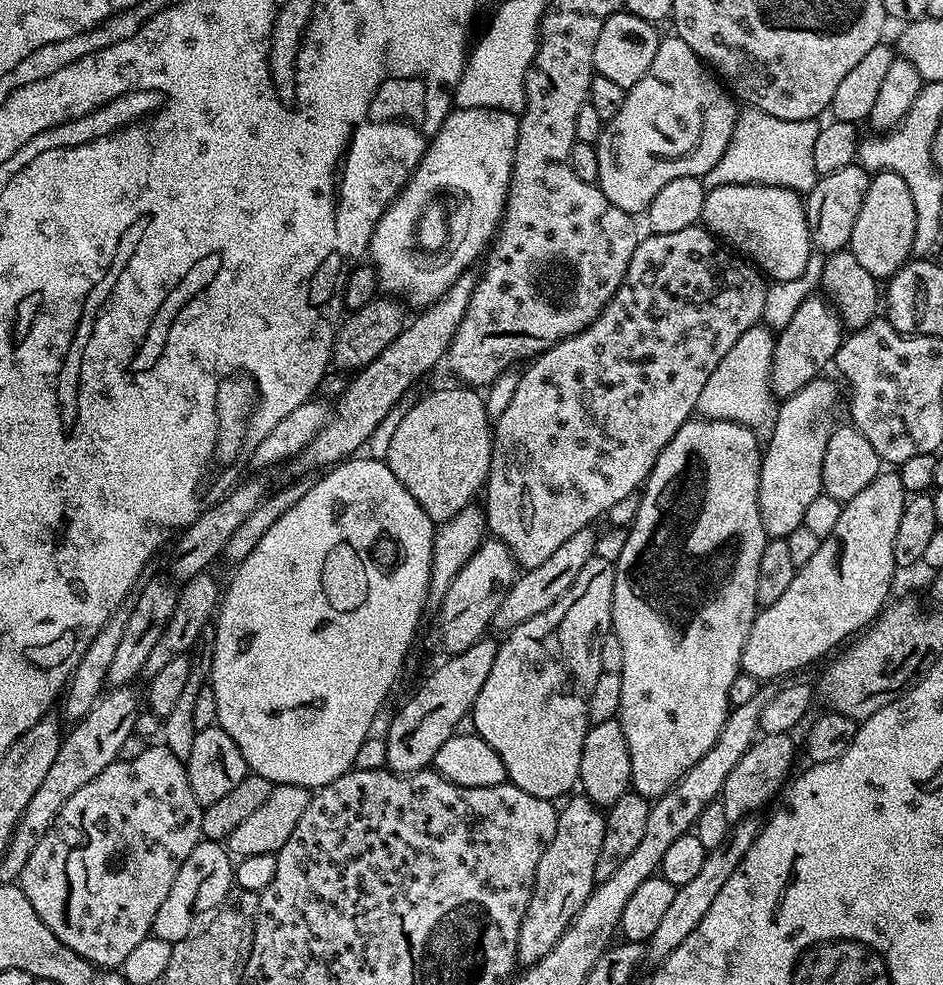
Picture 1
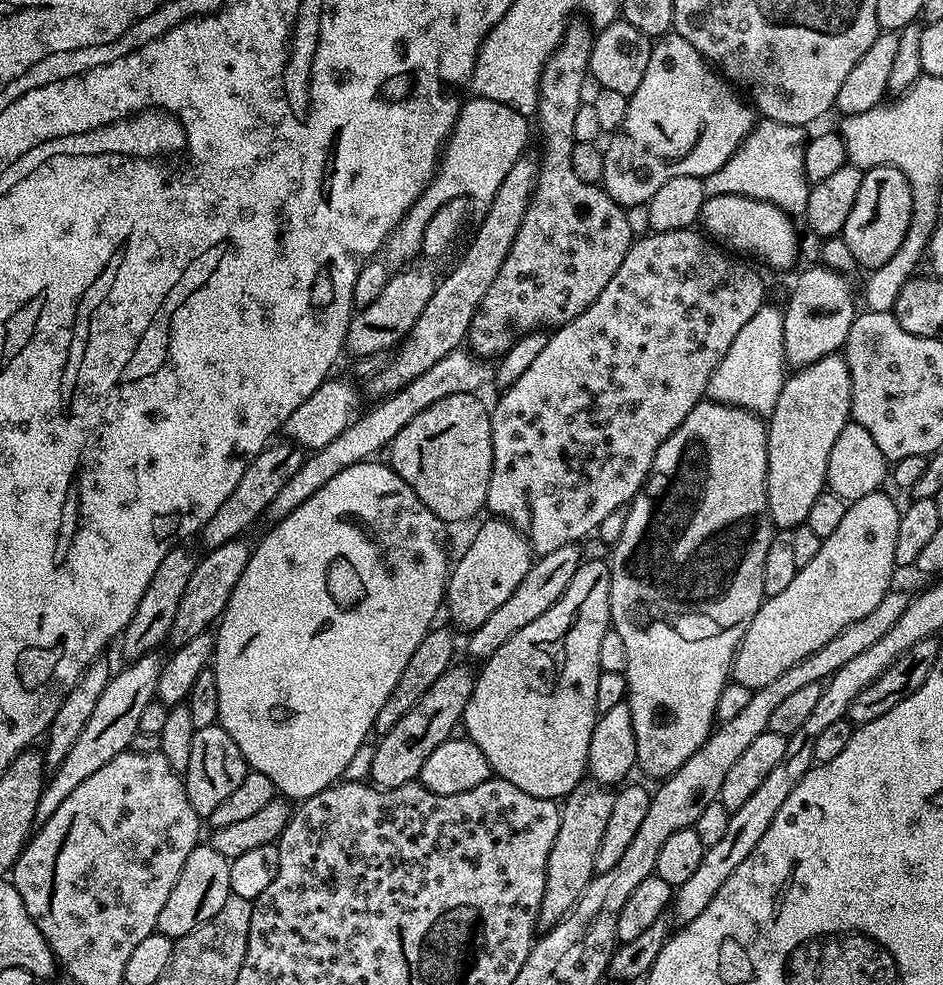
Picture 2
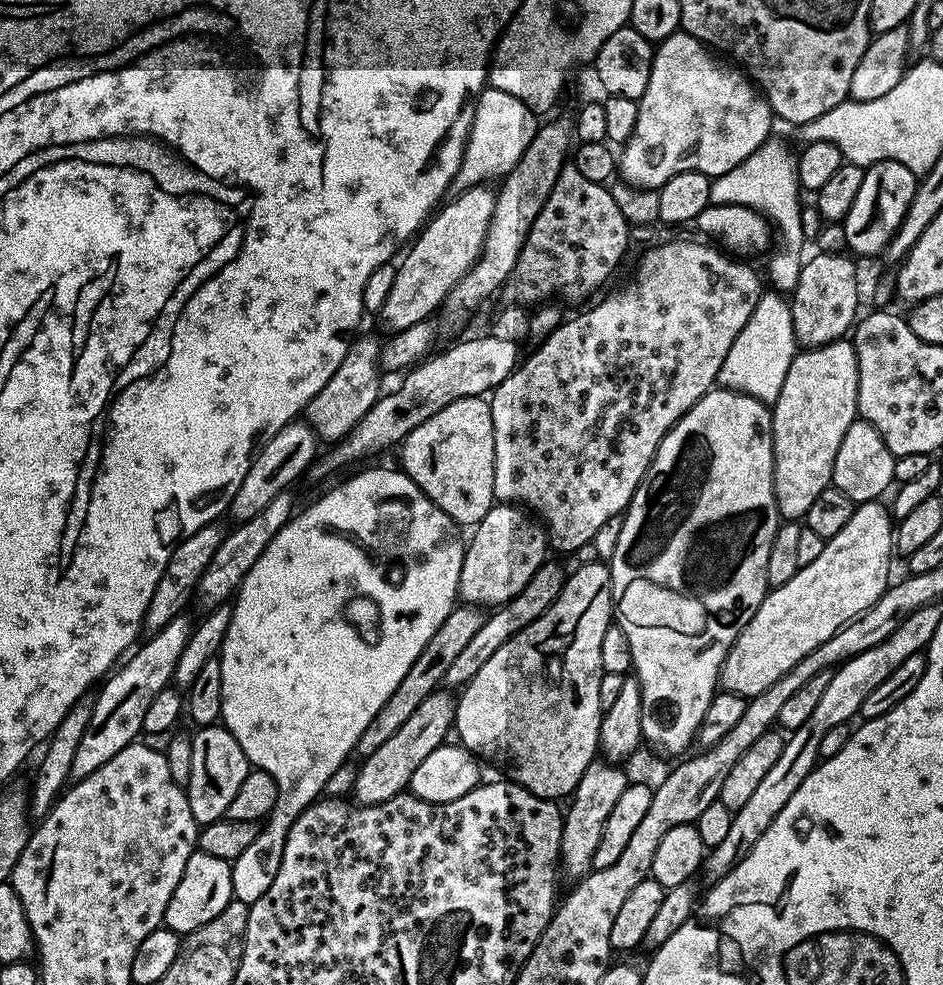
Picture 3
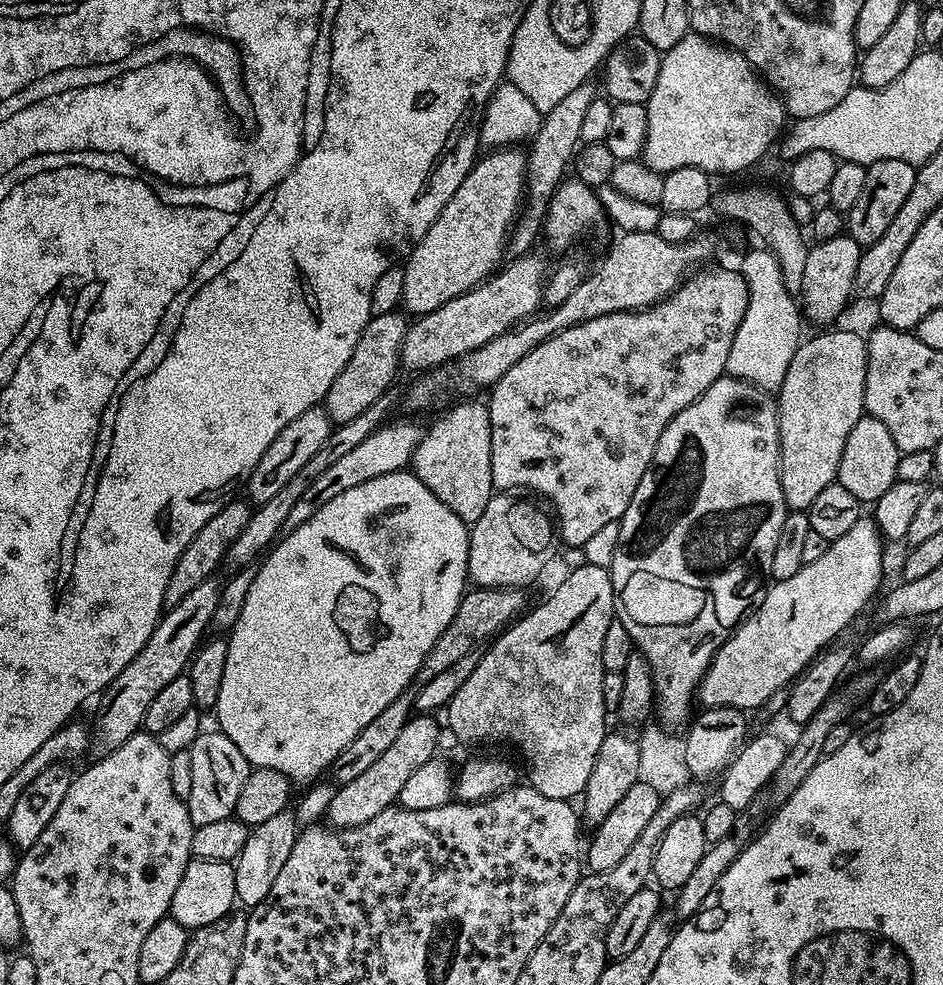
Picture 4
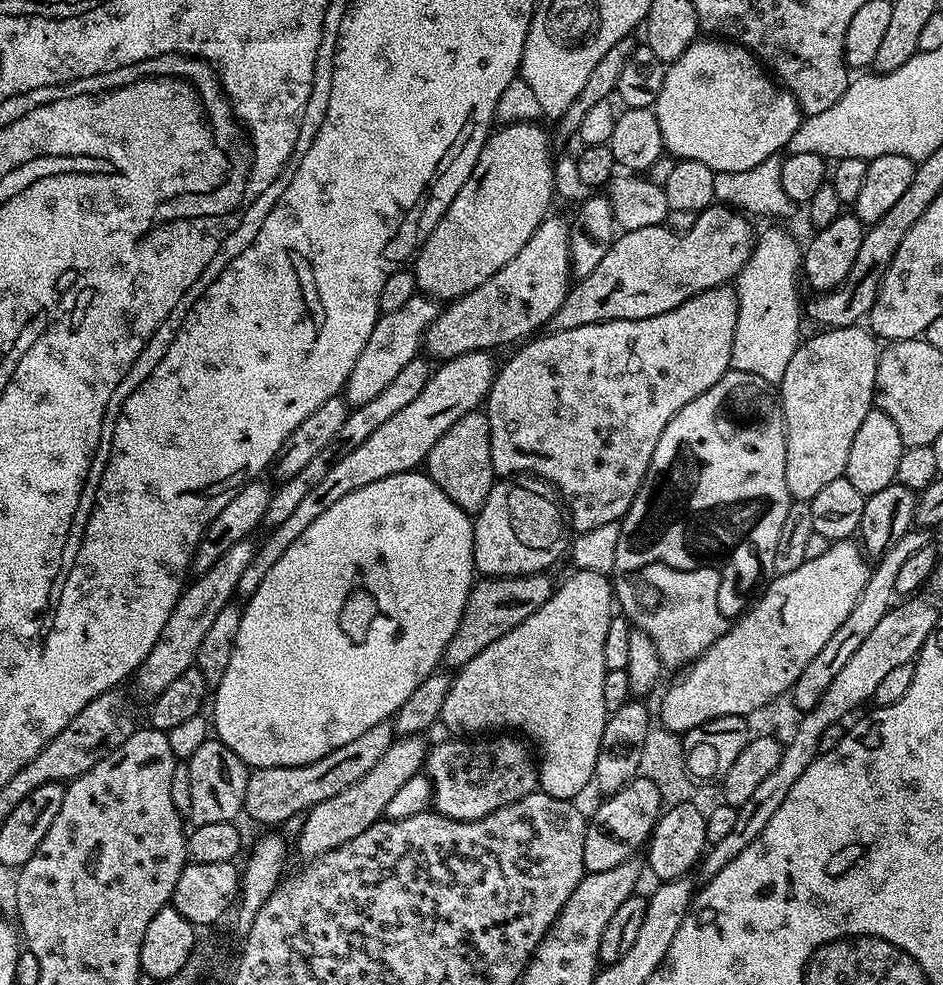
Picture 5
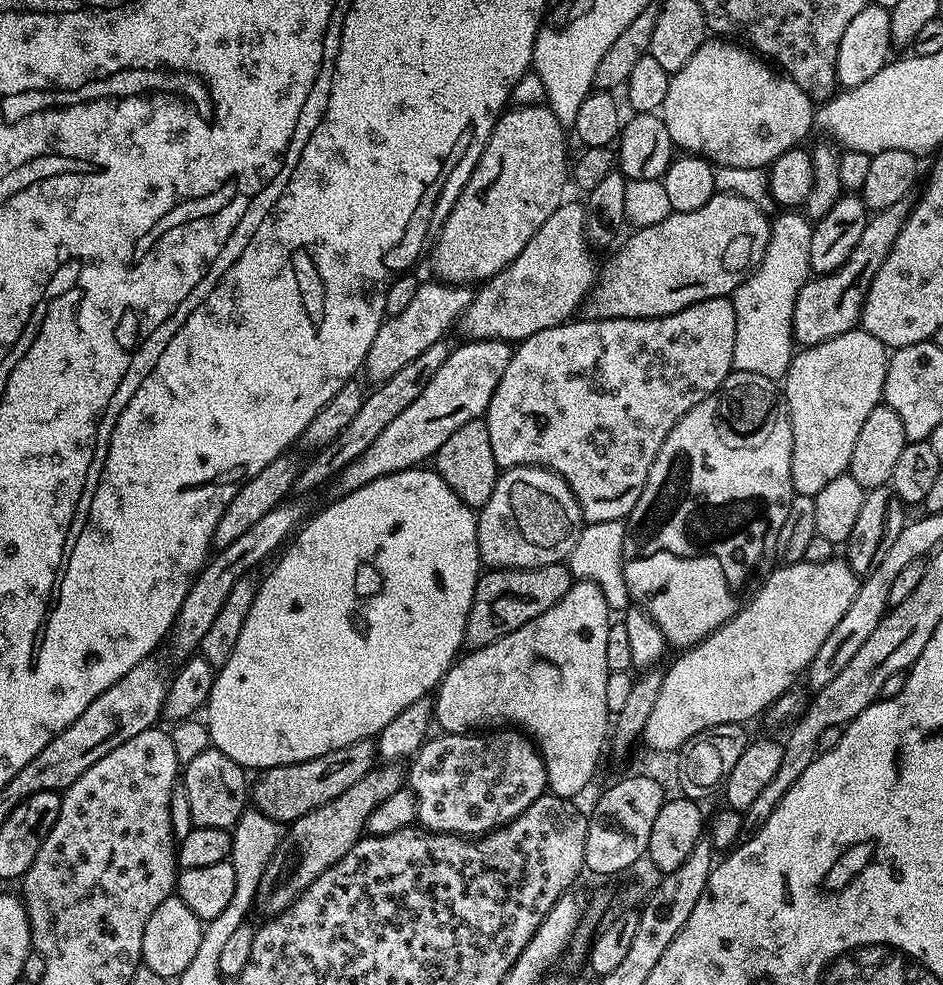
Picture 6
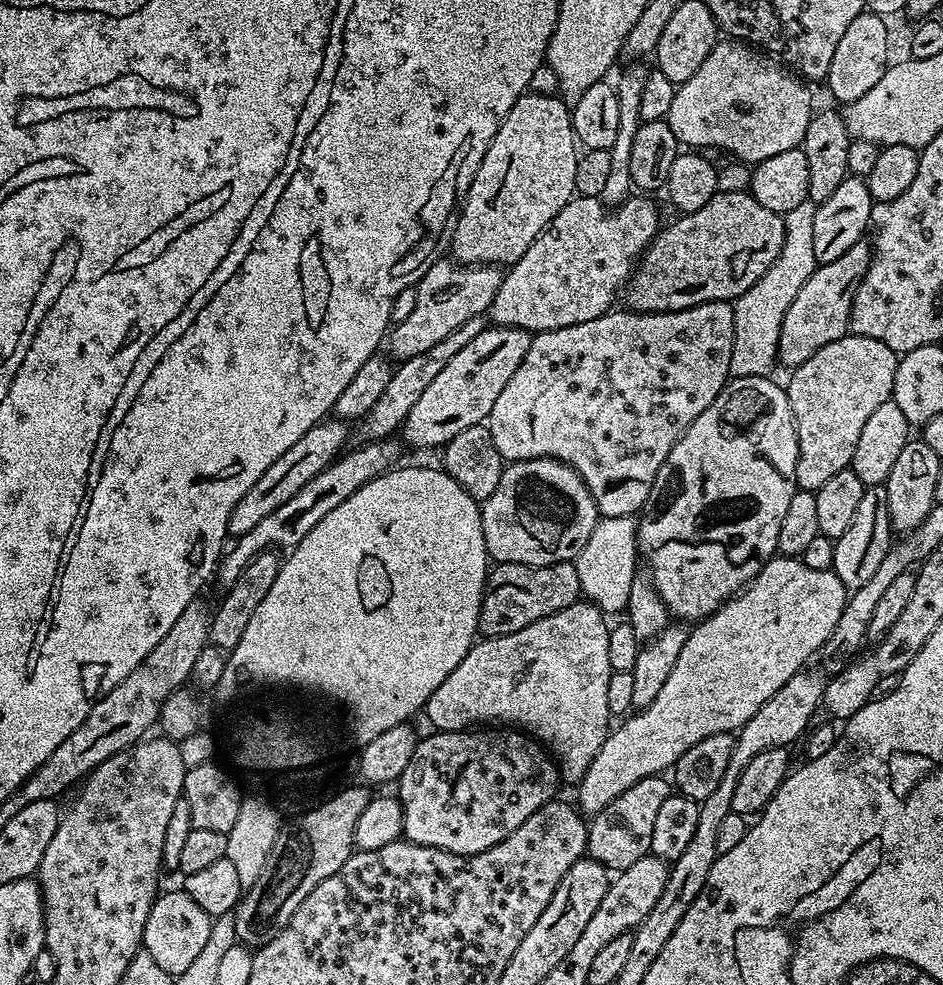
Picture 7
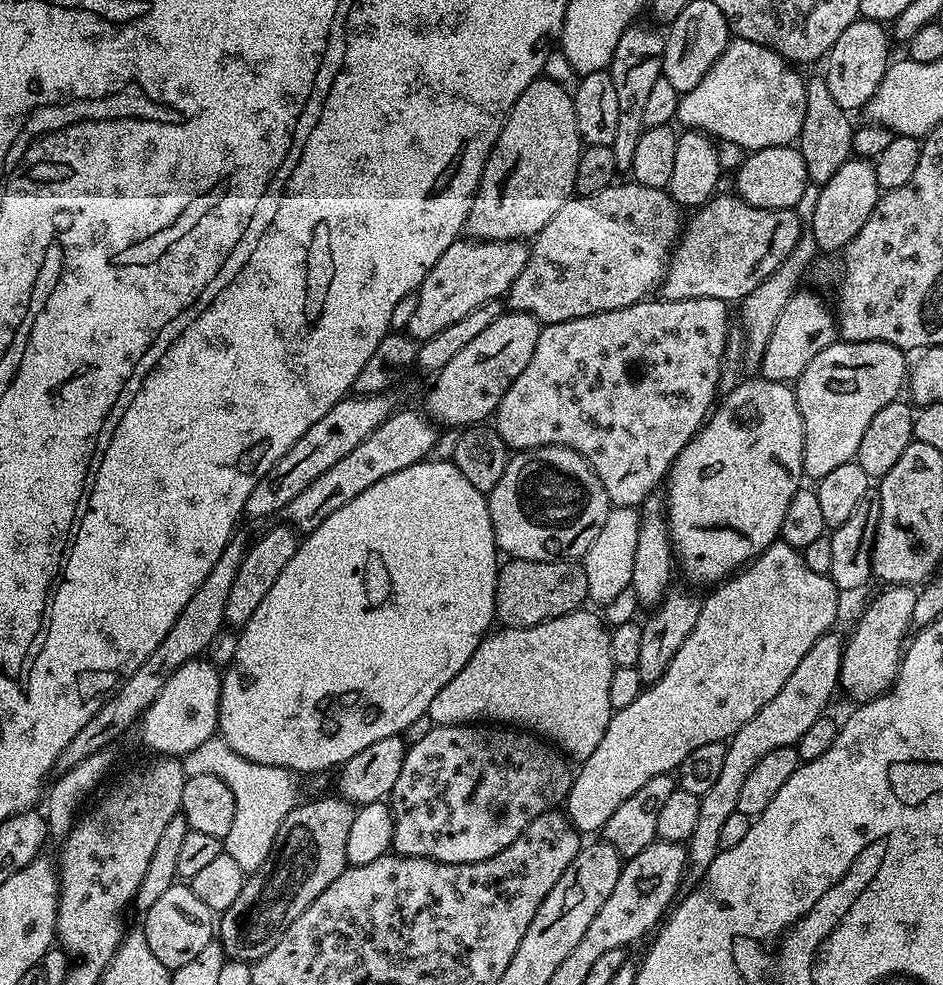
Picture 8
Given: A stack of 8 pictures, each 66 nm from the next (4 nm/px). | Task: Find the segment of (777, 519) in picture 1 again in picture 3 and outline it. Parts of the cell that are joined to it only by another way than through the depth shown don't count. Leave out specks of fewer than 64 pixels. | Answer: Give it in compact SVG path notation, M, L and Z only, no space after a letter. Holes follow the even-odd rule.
M841 338L833 344L823 344L817 348L804 348L797 351L790 362L790 370L786 370L786 382L782 382L782 394L778 394L776 403L771 405L772 410L772 441L774 442L774 498L778 502L778 510L784 520L803 521L808 515L810 506L822 494L822 490L829 488L834 474L834 457L838 454L838 446L842 446L842 437L846 430L858 419L858 358L851 339Z

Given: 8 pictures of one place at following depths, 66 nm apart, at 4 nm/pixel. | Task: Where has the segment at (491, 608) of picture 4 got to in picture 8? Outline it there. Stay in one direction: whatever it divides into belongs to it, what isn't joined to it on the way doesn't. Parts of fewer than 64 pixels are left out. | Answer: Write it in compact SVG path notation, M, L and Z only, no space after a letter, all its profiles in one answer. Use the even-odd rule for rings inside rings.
M513 560L499 565L496 574L496 620L506 628L532 628L543 620L565 616L581 611L588 600L586 574L580 562L551 560L550 562L530 562Z

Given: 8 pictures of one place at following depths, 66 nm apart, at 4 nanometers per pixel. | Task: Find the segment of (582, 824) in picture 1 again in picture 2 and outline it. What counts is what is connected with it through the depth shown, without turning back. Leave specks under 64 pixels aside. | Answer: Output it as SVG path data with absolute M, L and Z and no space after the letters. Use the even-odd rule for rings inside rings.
M585 778L570 790L570 794L563 797L560 804L560 821L558 822L558 838L554 838L554 846L550 850L550 858L546 862L546 890L542 894L540 913L536 919L536 927L540 930L552 928L578 902L582 890L592 881L596 872L594 858L598 854L598 846L602 846L602 834L606 834L606 822L610 819L610 810L614 806L616 792L607 784L600 784L597 780Z

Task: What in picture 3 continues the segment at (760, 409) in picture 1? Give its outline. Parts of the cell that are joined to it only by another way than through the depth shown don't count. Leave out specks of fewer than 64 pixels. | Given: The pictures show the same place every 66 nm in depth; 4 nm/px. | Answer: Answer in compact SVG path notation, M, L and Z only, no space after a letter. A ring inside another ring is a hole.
M775 290L761 291L758 306L754 306L754 314L750 314L750 322L742 326L742 331L738 333L738 338L734 338L730 351L726 354L726 362L722 362L719 387L750 394L761 400L763 404L771 406L776 403L778 394L782 394L782 382L786 382L786 370L790 370L790 362L796 356L797 351L791 303Z

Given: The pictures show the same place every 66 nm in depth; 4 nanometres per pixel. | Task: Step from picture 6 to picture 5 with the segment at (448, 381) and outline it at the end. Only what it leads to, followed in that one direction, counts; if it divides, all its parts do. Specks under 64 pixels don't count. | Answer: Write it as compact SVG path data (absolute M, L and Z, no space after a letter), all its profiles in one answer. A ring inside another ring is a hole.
M491 351L471 352L443 361L440 368L433 371L426 386L422 386L422 394L418 394L410 406L398 410L398 414L393 414L386 423L378 426L378 430L374 430L374 434L370 434L362 446L346 454L346 458L342 458L322 478L322 482L318 482L318 486L313 486L310 494L306 494L305 500L290 514L290 518L267 533L269 536L259 543L250 566L246 566L242 578L238 578L236 596L252 596L254 590L258 590L262 578L266 578L270 566L274 566L274 562L286 554L294 538L298 538L298 534L302 534L302 530L306 530L306 526L310 526L318 514L330 510L338 498L346 498L346 494L362 490L362 486L370 486L370 482L378 482L378 478L390 478L394 474L419 469L427 461L430 450L434 450L434 442L438 442L438 438L442 438L442 434L446 434L446 430L450 430L458 418L477 411L487 401L498 371L498 364L492 361L492 356Z

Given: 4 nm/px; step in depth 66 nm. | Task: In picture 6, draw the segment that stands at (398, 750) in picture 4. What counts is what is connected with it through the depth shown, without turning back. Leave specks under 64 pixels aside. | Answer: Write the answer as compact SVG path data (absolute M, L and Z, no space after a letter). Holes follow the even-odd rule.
M384 762L370 770L366 778L360 779L355 786L350 786L346 794L338 794L334 802L326 802L326 806L318 806L310 814L298 818L288 825L288 833L280 840L276 853L270 858L266 870L262 874L260 889L256 892L254 901L255 911L261 912L261 917L271 918L285 912L338 858L342 858L365 835L370 814L390 794L405 787L406 772L399 763Z

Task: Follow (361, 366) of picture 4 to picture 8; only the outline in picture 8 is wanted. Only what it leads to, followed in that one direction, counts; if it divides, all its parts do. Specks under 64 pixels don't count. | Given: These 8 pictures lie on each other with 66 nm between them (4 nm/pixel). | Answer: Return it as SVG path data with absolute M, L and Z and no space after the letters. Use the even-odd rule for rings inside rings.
M461 238L454 241L446 250L446 254L442 254L442 258L438 258L438 262L434 262L434 266L429 268L426 278L420 284L416 292L418 306L411 315L406 329L407 335L417 342L429 340L434 338L434 334L446 330L446 326L451 326L454 322L466 318L466 314L470 314L470 310L478 310L478 306L491 300L500 300L516 281L518 274L522 274L528 261L528 250L529 245L523 240Z

